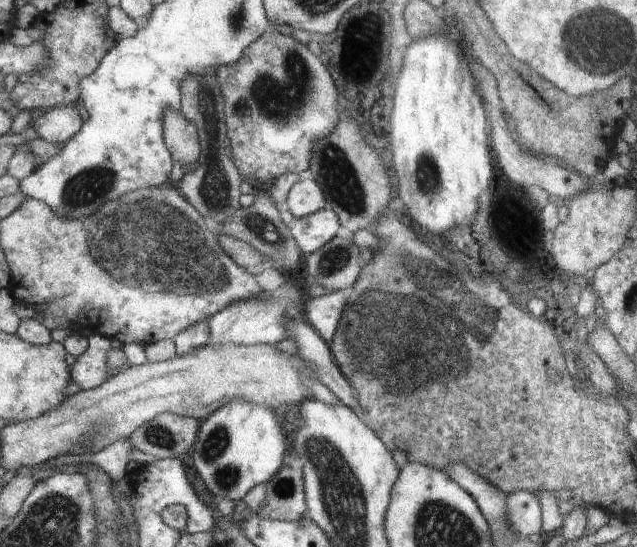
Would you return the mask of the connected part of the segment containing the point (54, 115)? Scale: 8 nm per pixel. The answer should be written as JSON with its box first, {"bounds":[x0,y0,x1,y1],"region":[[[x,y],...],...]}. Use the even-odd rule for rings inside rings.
{"bounds":[30,105,84,147],"region":[[[61,105],[39,113],[30,121],[41,140],[63,147],[71,137],[75,137],[84,122],[79,115],[80,106]]]}

